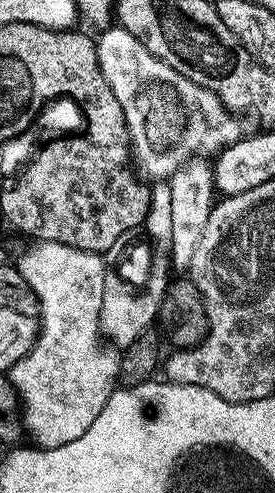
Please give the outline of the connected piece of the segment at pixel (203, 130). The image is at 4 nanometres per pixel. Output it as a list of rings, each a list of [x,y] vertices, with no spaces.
[[[109,26],[99,35],[96,40],[96,57],[110,90],[114,90],[114,98],[118,98],[118,106],[122,106],[122,114],[128,127],[130,156],[137,173],[143,174],[149,181],[164,182],[189,160],[201,154],[208,154],[204,152],[219,154],[234,142],[245,139],[246,131],[244,132],[243,126],[240,125],[239,115],[229,112],[228,107],[210,90],[190,82],[190,78],[178,74],[174,66],[166,66],[166,62],[150,54],[150,50],[146,50],[146,46],[142,46],[142,42],[134,38],[134,34],[119,26]]]

